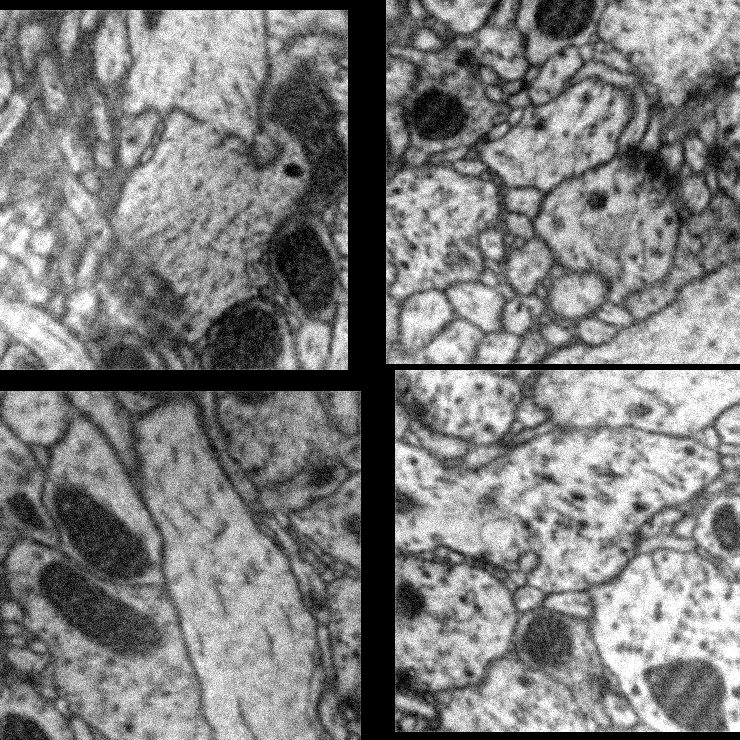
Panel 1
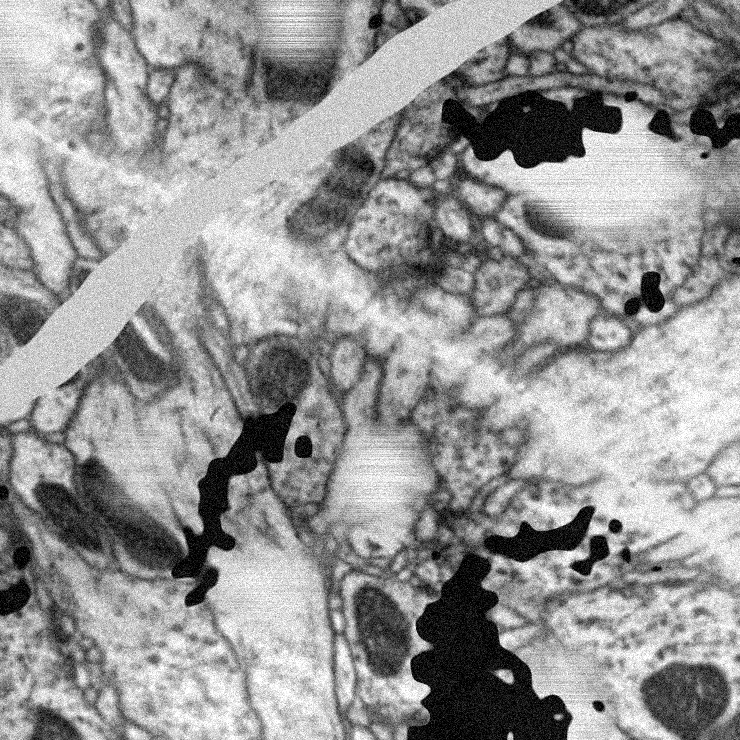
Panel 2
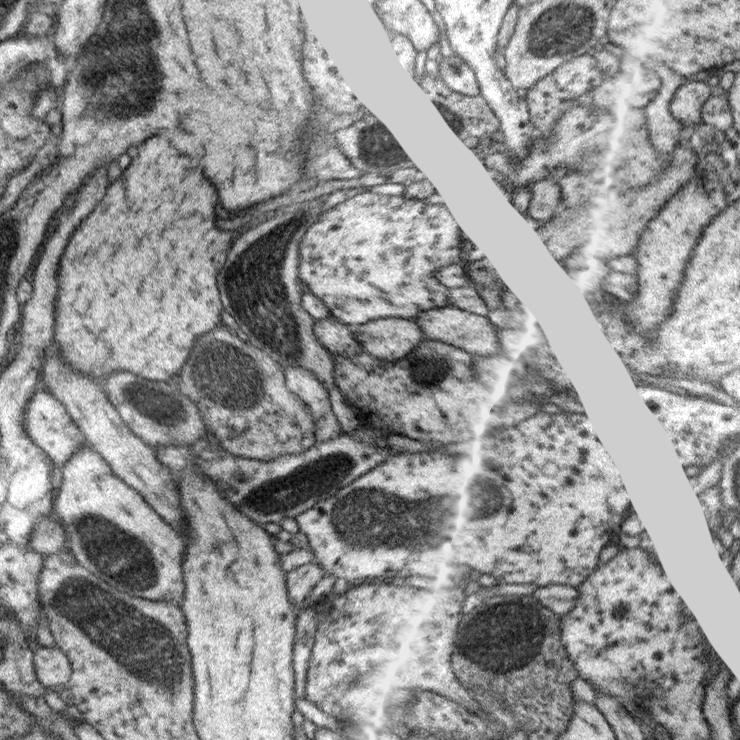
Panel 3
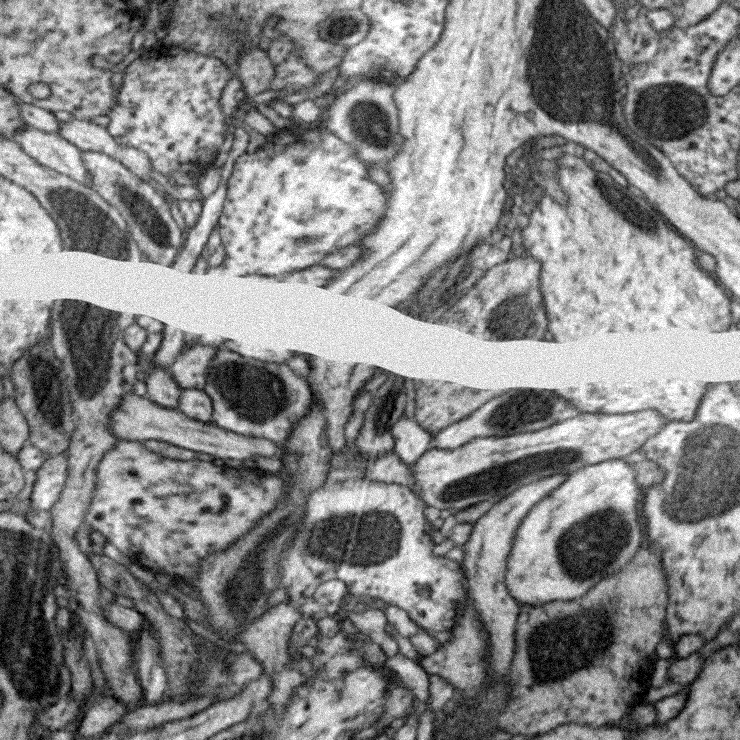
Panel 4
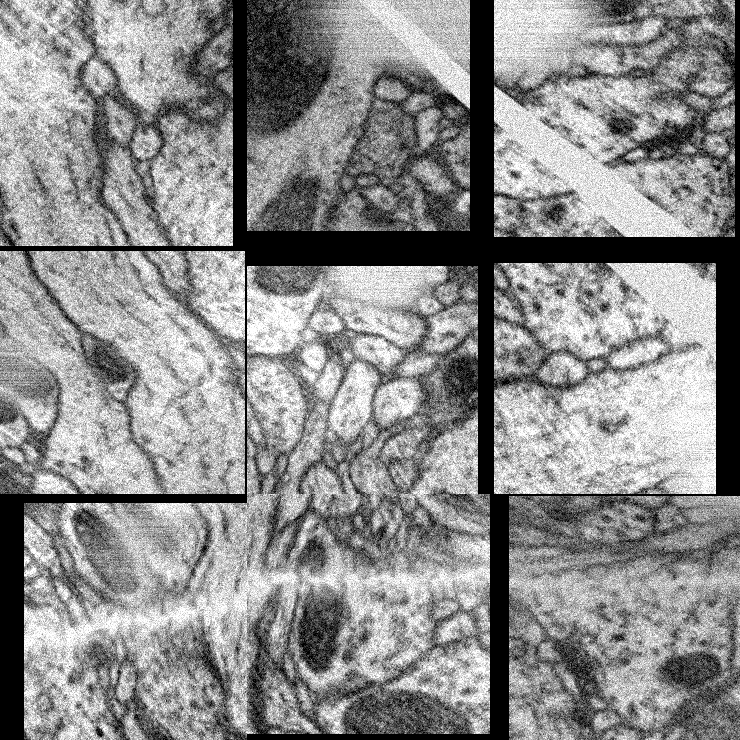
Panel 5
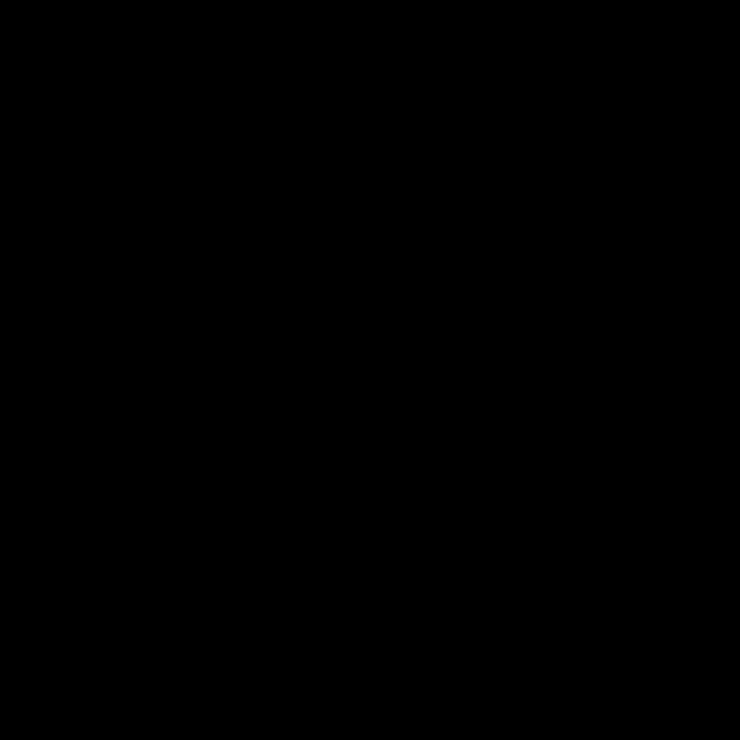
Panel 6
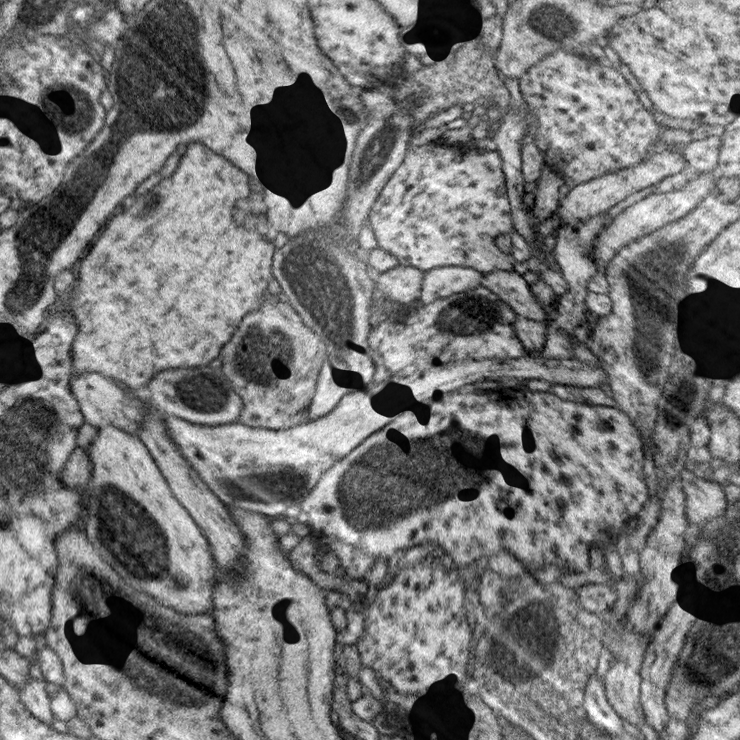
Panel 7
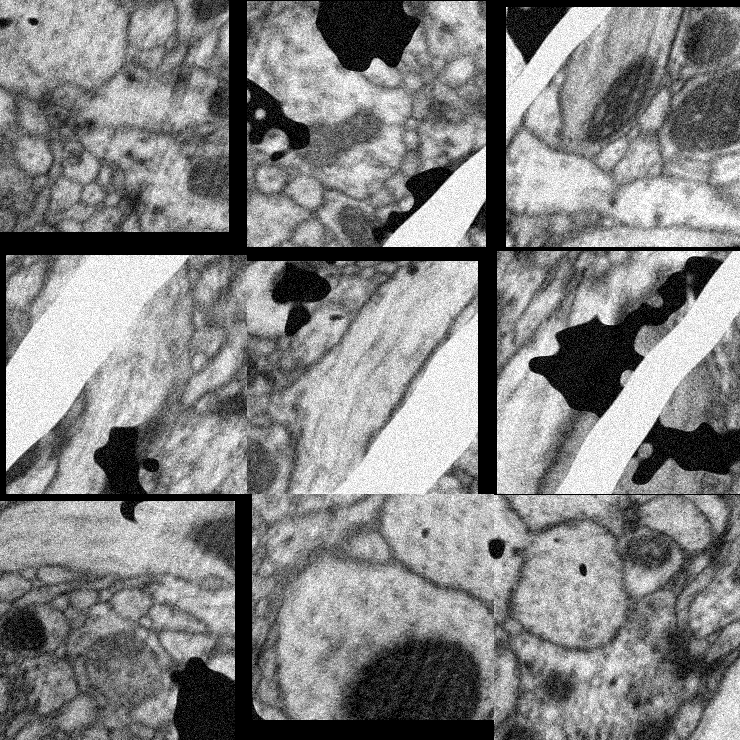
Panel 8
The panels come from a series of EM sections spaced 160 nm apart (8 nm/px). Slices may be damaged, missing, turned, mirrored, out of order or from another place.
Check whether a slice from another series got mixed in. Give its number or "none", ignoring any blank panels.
8

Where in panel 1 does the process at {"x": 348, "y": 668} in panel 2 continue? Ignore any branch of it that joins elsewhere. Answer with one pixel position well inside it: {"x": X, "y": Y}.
{"x": 334, "y": 724}

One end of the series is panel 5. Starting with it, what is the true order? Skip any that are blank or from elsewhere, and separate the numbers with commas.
5, 2, 1, 3, 7, 4

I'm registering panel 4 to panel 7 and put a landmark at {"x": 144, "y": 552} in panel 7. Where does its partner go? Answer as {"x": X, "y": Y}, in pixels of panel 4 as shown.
{"x": 586, "y": 542}

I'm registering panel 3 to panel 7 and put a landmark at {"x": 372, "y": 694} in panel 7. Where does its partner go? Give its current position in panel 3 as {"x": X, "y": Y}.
{"x": 328, "y": 707}

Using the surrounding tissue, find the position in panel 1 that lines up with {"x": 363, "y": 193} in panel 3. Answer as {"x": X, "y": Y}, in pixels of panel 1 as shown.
{"x": 425, "y": 162}

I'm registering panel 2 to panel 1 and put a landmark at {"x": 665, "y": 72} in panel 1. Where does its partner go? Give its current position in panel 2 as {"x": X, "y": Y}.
{"x": 655, "y": 97}

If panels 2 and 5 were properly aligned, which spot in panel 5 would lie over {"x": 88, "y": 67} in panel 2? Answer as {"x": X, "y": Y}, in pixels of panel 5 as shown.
{"x": 61, "y": 148}

